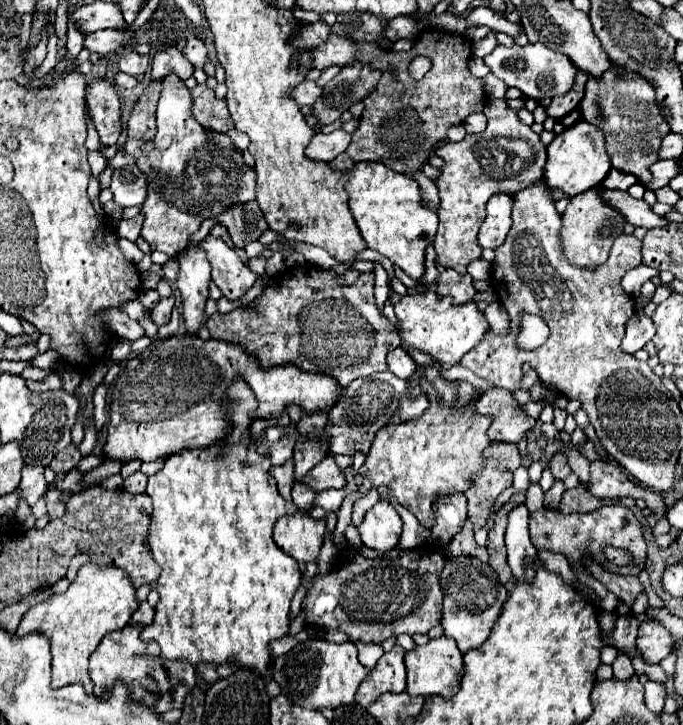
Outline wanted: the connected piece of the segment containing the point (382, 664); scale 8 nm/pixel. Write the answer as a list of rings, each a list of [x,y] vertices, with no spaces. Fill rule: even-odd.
[[[395,644],[391,652],[385,652],[377,666],[369,672],[369,676],[361,682],[355,702],[363,708],[373,704],[385,692],[403,692],[405,690],[405,664],[403,664],[405,650],[403,646]]]

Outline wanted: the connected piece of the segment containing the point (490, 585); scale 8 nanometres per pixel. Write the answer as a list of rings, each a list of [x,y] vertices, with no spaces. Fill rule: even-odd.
[[[451,556],[447,558],[443,570],[441,570],[441,590],[443,590],[443,618],[441,626],[445,630],[445,636],[453,638],[457,642],[457,648],[465,654],[473,648],[479,648],[487,638],[489,632],[499,618],[501,606],[507,598],[505,586],[499,582],[497,574],[489,564],[483,564],[481,560],[473,556]]]

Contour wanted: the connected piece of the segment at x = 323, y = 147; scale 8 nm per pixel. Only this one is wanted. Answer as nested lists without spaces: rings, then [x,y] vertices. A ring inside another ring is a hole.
[[[341,128],[331,132],[331,134],[317,132],[313,136],[313,140],[309,142],[309,146],[305,150],[305,156],[313,162],[329,162],[335,156],[339,156],[341,152],[345,152],[349,142],[351,142],[351,134],[347,134]]]

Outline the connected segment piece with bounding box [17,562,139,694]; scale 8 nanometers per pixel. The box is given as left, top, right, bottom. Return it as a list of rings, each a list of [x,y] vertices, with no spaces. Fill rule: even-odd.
[[[87,562],[85,566],[81,566],[77,578],[63,594],[53,594],[23,616],[17,628],[17,636],[25,636],[29,632],[41,632],[49,636],[53,654],[51,686],[61,688],[73,682],[81,682],[91,694],[93,682],[87,674],[91,652],[97,648],[105,634],[125,628],[137,608],[139,602],[135,598],[135,586],[131,584],[129,576],[121,572],[121,568]]]

